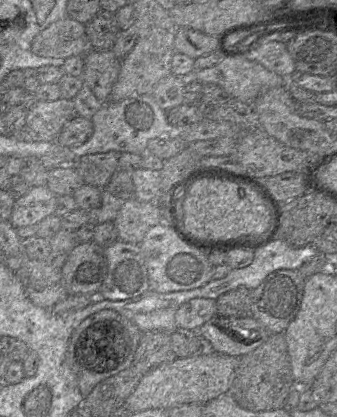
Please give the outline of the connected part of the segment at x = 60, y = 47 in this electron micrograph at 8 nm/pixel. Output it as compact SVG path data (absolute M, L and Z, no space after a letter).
M68 17L51 23L31 42L32 53L45 58L84 57L91 49L85 24Z

